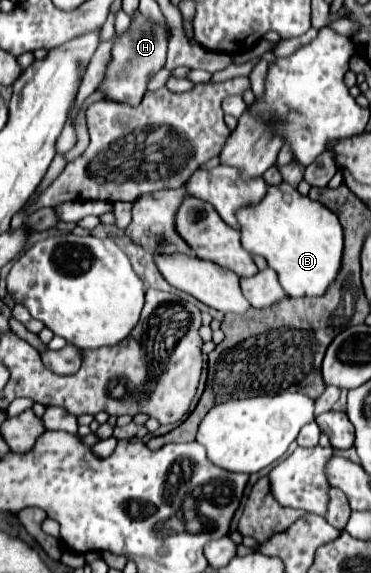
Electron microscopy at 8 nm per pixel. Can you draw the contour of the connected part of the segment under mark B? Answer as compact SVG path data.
M282 182L280 186L270 186L260 204L238 210L238 222L242 224L242 246L250 254L266 258L288 296L320 298L334 284L342 266L344 232L338 216L320 202L302 196L296 188Z

